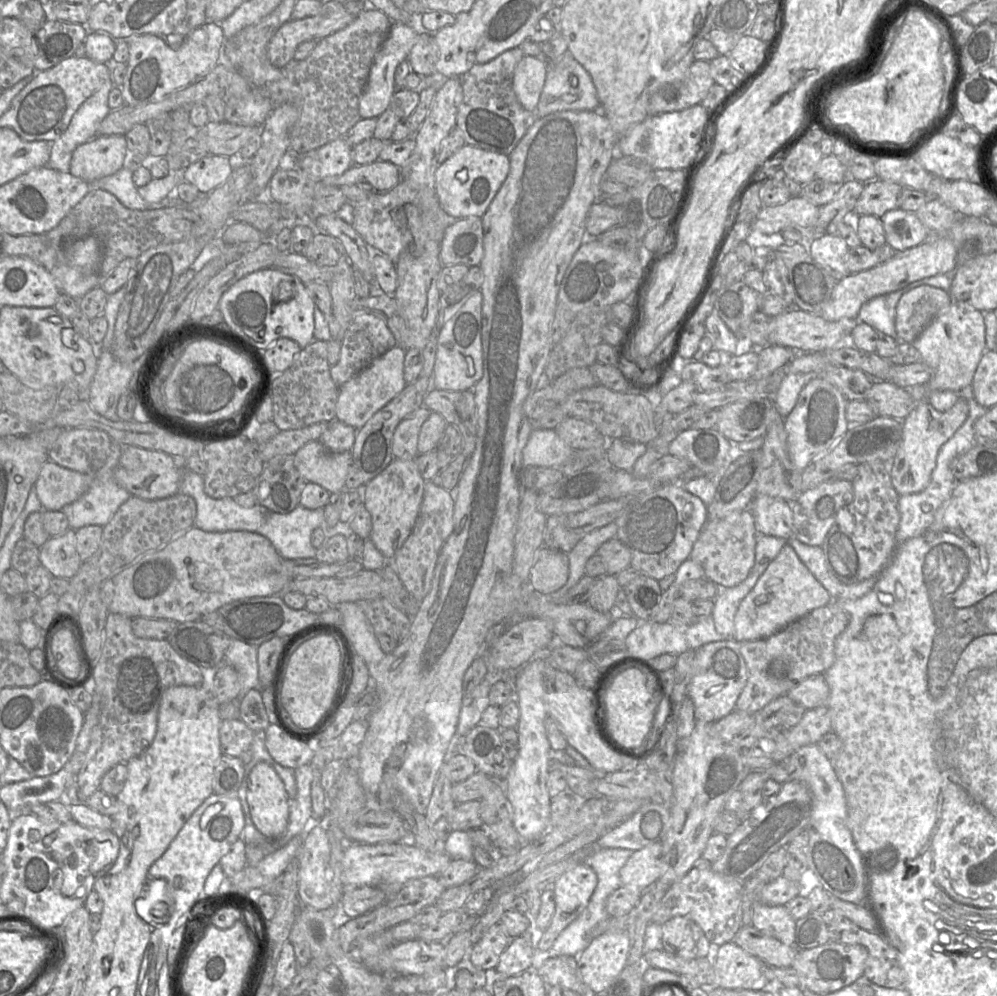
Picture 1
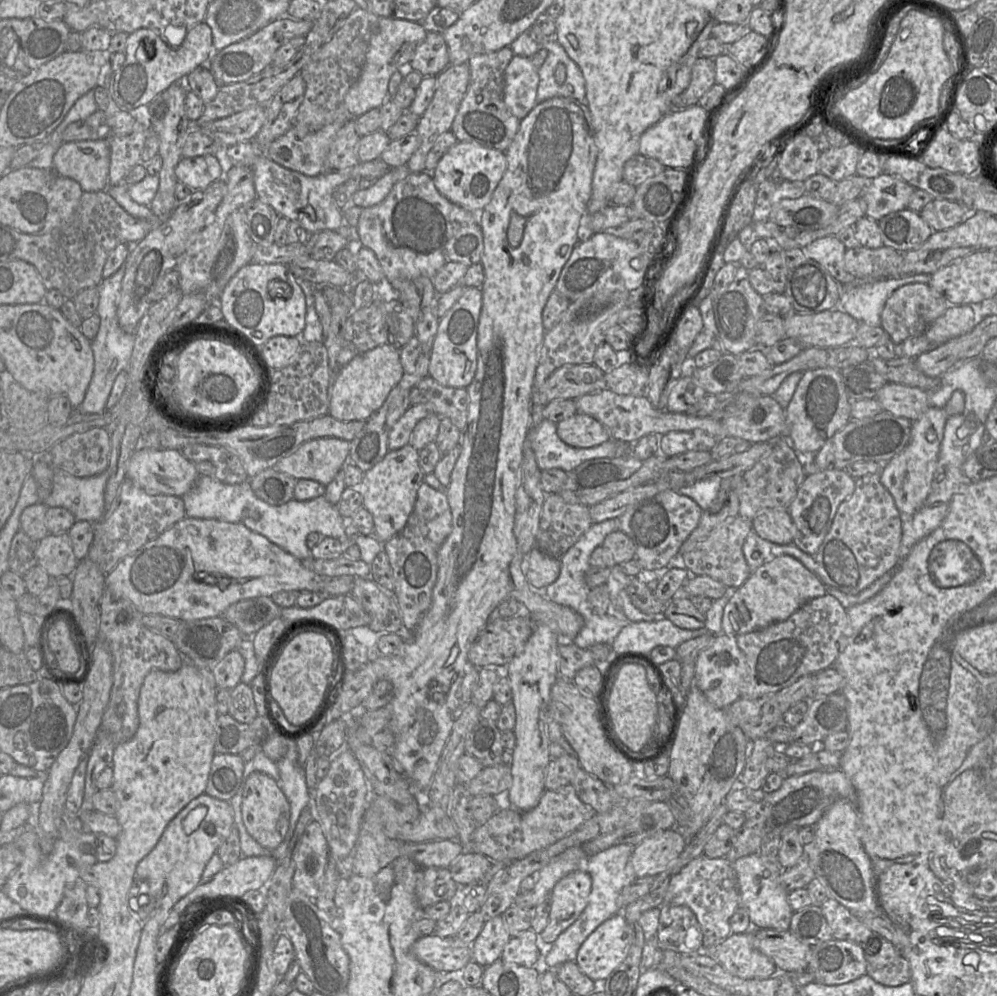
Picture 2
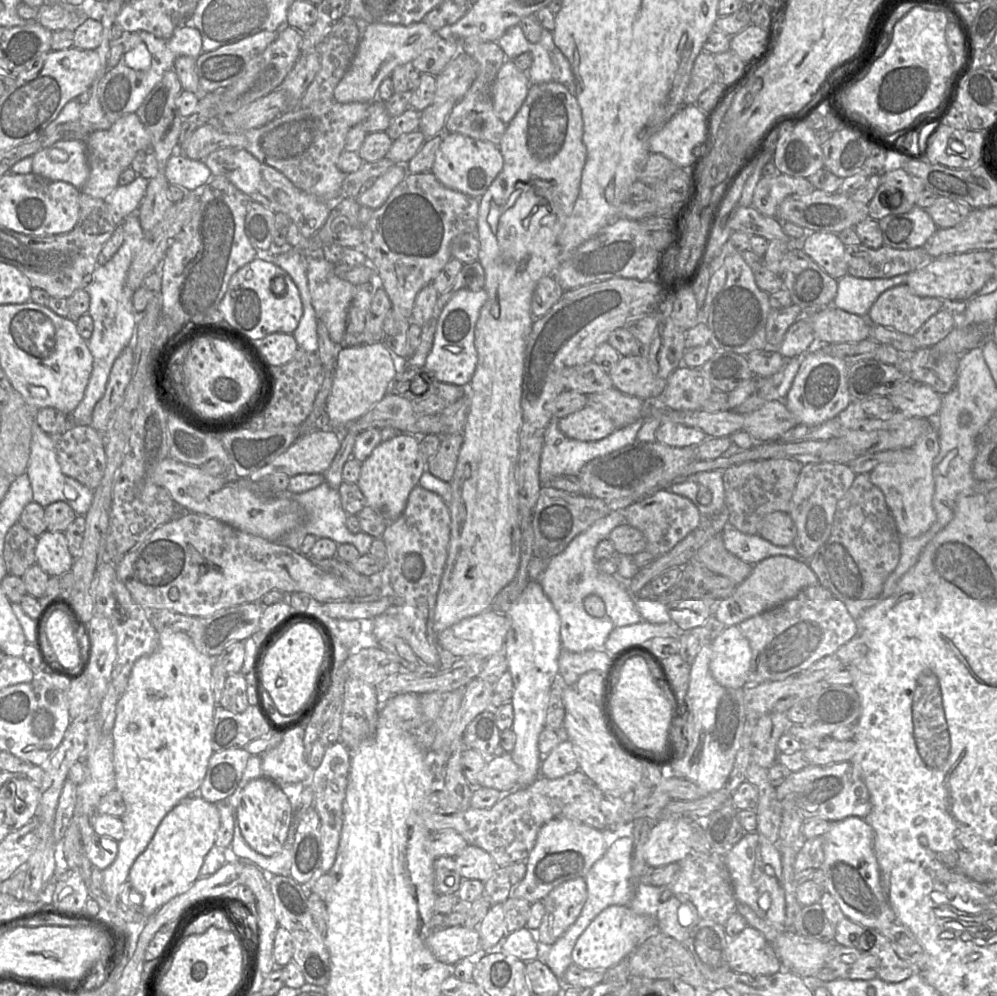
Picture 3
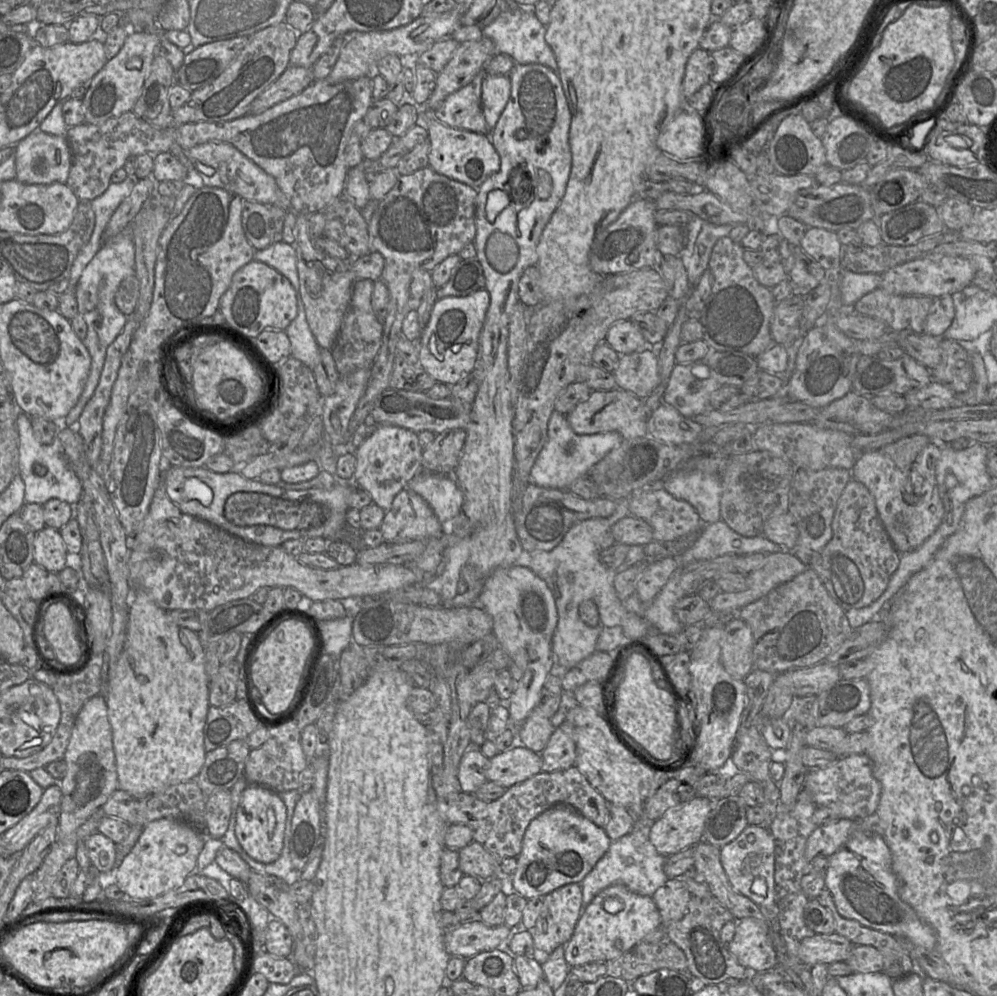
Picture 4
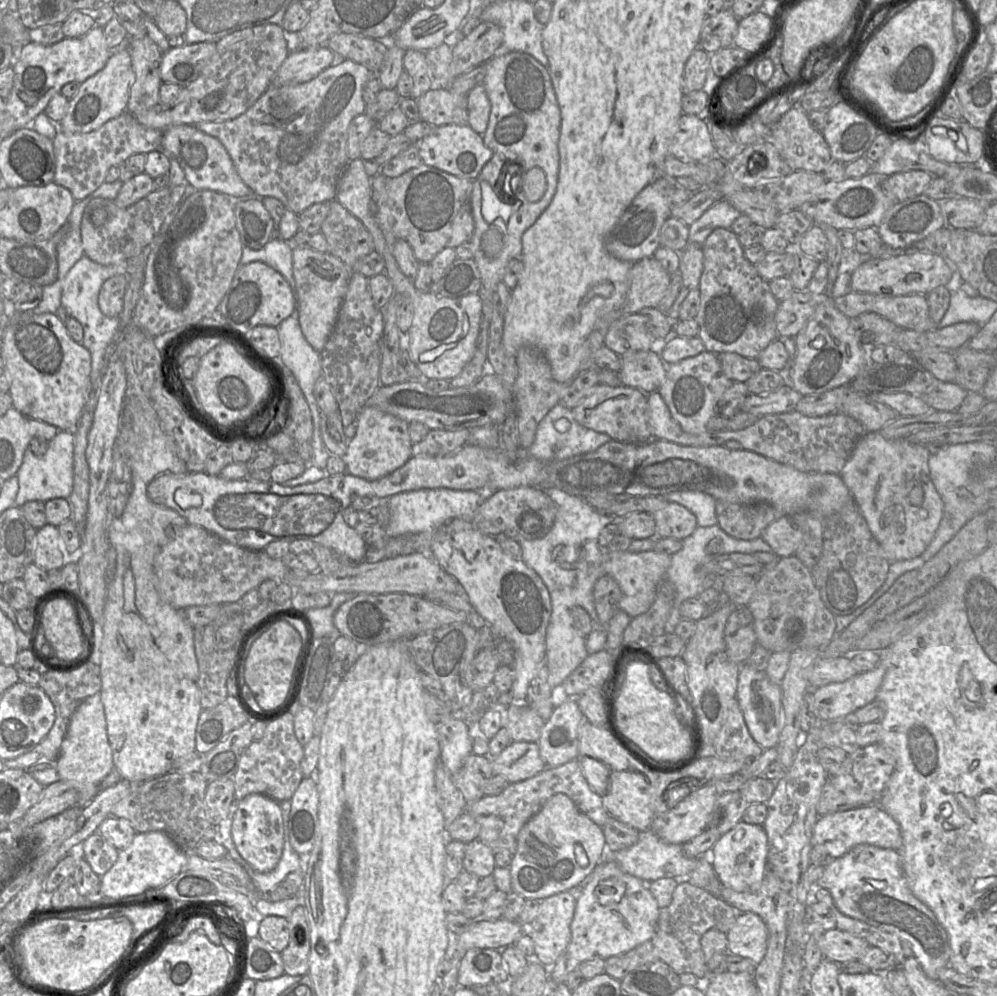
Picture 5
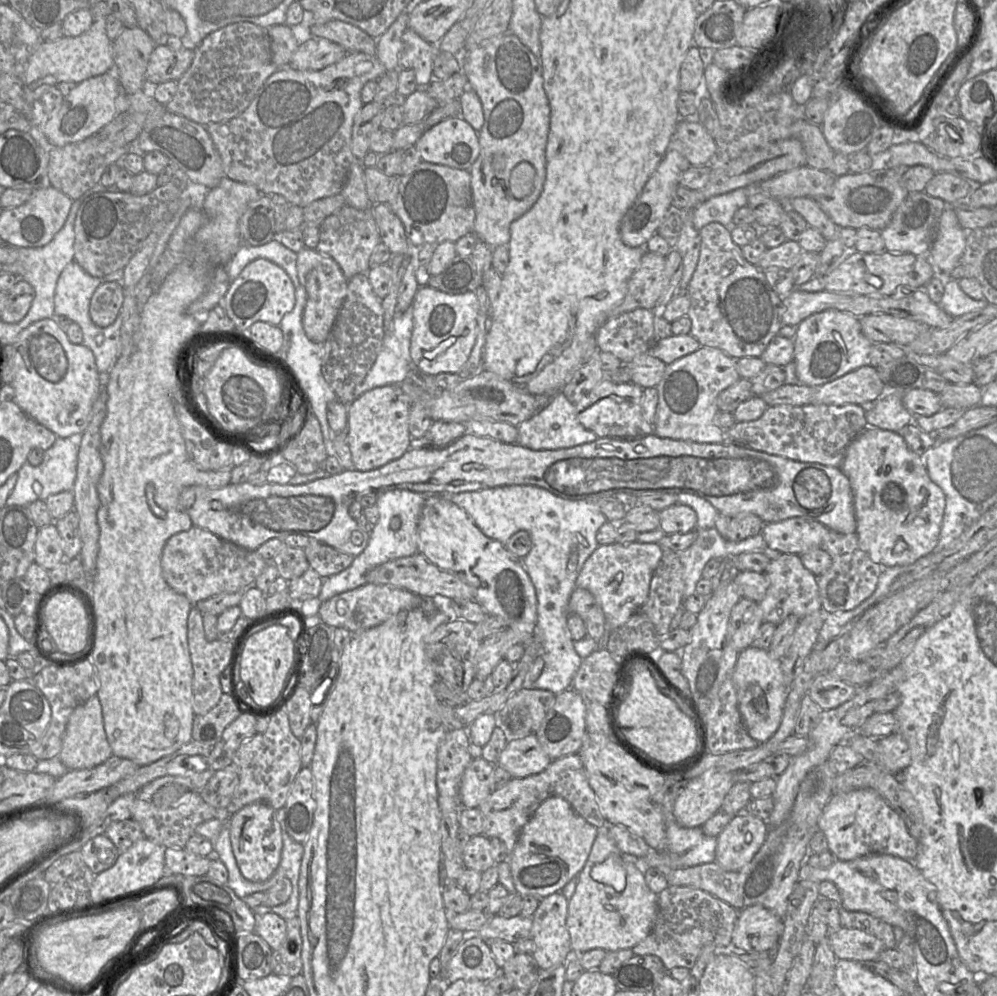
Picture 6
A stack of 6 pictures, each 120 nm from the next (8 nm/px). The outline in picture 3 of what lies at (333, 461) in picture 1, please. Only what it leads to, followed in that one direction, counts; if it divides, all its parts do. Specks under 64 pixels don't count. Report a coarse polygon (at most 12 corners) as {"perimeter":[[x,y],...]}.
{"perimeter":[[340,432],[301,435],[248,478],[282,472],[324,474],[341,445]]}

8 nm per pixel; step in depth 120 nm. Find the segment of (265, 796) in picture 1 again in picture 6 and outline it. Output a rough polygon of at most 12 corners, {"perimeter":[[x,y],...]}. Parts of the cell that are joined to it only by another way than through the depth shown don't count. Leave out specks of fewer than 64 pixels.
{"perimeter":[[263,802],[230,816],[241,874],[268,880],[283,848],[276,810]]}

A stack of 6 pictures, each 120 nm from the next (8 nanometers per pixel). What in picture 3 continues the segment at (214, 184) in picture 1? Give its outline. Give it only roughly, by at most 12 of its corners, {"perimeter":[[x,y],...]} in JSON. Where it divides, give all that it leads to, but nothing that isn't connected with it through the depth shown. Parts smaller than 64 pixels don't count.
{"perimeter":[[181,152],[167,161],[170,184],[195,190],[213,177]]}

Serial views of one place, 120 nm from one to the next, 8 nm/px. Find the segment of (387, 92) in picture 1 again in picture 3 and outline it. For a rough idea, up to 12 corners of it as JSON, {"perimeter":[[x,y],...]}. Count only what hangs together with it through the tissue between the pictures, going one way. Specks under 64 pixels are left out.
{"perimeter":[[356,20],[356,55],[334,90],[339,103],[371,103],[399,65],[437,33],[425,22]]}

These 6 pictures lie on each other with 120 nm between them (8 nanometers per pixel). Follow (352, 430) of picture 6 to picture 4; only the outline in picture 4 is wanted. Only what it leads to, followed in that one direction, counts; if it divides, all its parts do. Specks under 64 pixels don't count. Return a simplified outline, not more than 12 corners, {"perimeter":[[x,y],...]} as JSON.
{"perimeter":[[377,425],[353,484],[388,511],[423,472],[417,433]]}

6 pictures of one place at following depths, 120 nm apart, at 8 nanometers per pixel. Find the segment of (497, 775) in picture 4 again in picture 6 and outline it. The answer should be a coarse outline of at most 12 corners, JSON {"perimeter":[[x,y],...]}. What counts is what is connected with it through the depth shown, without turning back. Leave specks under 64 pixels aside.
{"perimeter":[[536,734],[509,741],[497,765],[513,778],[543,772],[551,758]]}

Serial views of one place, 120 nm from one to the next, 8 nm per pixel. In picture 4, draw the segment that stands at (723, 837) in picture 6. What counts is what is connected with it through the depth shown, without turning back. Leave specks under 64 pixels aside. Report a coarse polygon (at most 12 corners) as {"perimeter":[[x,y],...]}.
{"perimeter":[[748,825],[720,849],[731,886],[775,902],[774,839]]}

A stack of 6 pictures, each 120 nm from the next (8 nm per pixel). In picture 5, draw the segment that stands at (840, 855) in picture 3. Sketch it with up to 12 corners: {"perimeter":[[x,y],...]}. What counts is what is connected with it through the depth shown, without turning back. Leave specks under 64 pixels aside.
{"perimeter":[[858,845],[817,882],[844,915],[950,966],[946,930],[912,893],[901,852]]}

